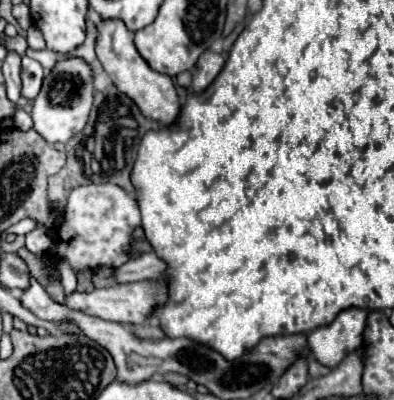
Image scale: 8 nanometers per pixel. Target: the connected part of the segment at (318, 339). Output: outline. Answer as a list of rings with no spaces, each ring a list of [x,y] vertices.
[[[343,310],[333,324],[317,328],[309,334],[309,348],[317,362],[335,368],[347,354],[363,344],[369,310]]]

